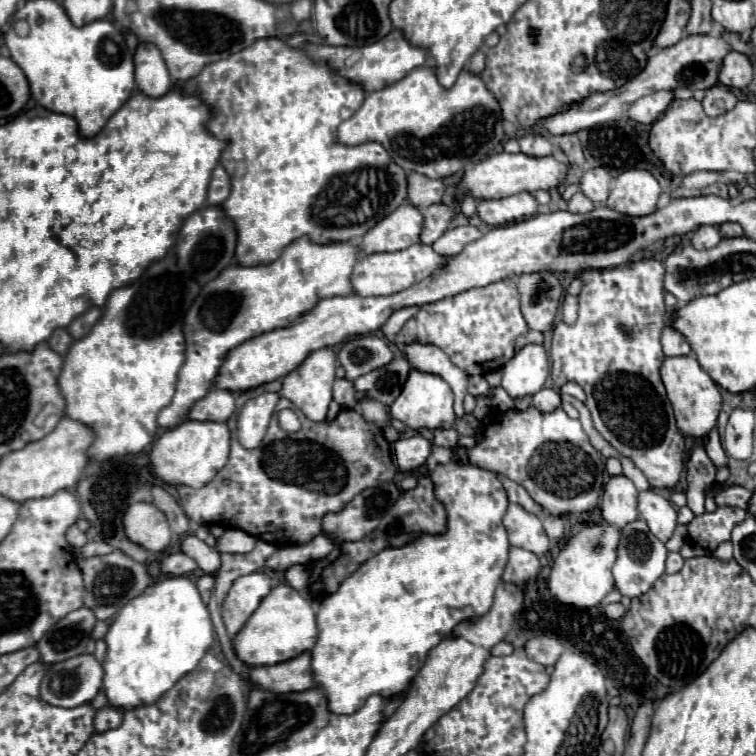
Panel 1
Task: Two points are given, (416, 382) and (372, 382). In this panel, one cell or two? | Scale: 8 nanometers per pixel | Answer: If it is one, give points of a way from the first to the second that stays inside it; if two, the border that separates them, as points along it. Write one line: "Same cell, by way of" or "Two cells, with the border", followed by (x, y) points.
Two cells, with the border (390, 406), (401, 394), (401, 389), (403, 389), (403, 385), (407, 382), (411, 366)

